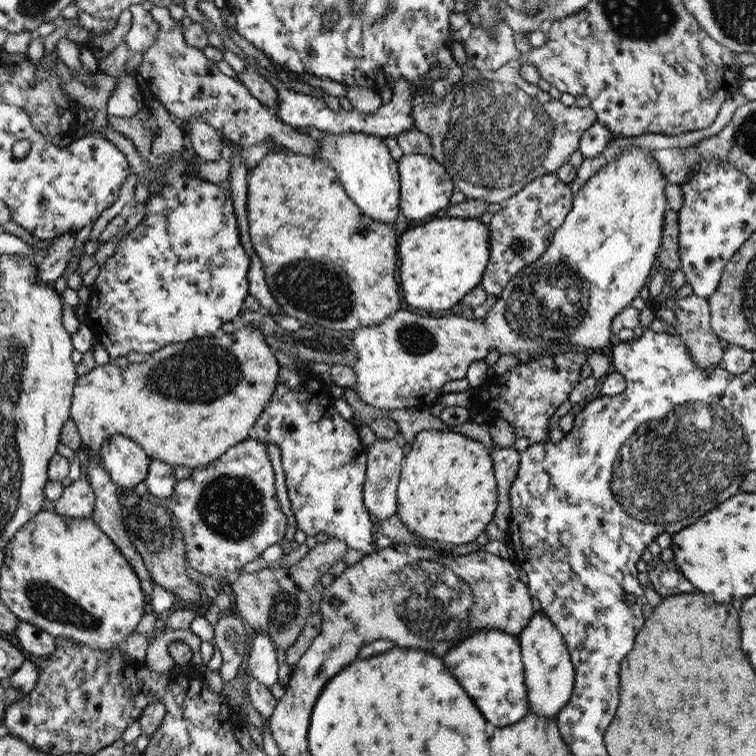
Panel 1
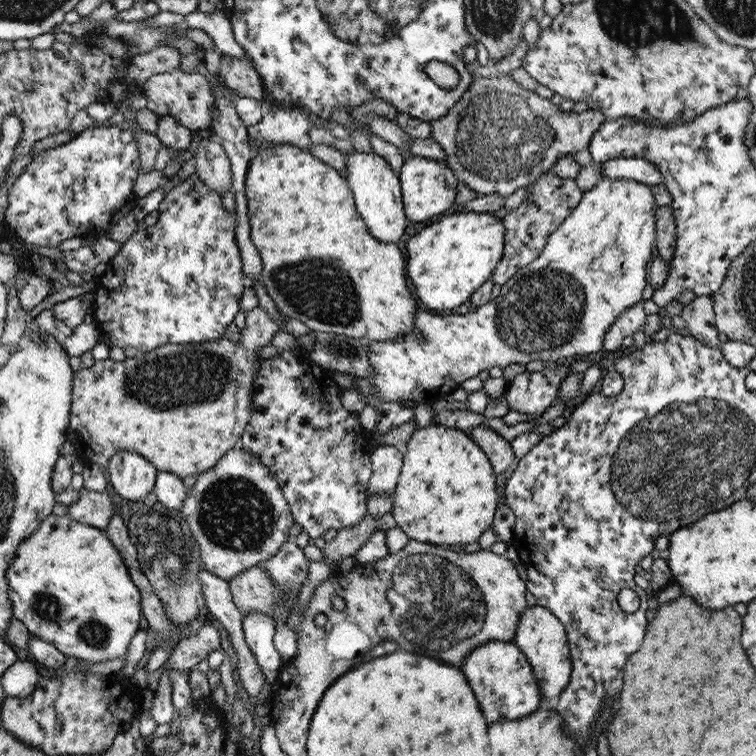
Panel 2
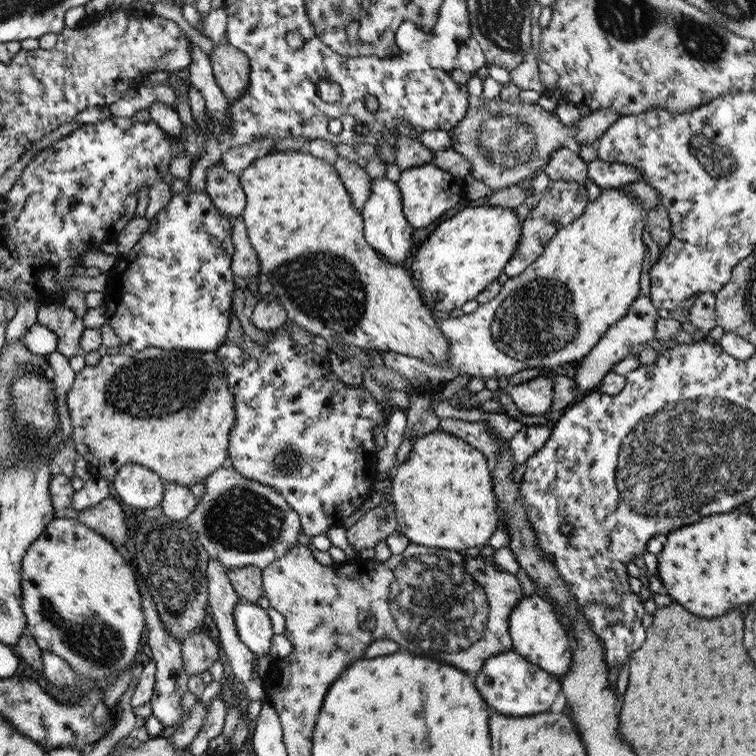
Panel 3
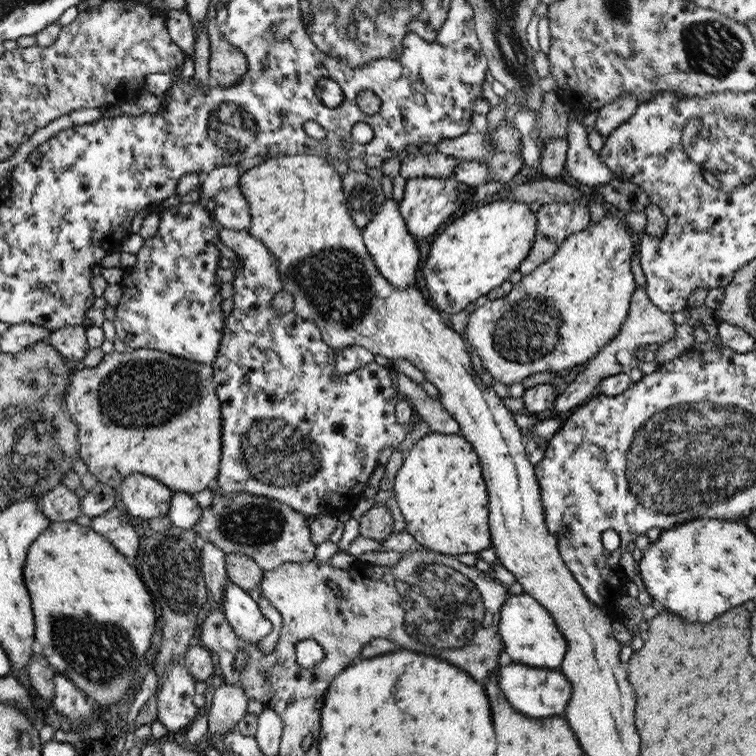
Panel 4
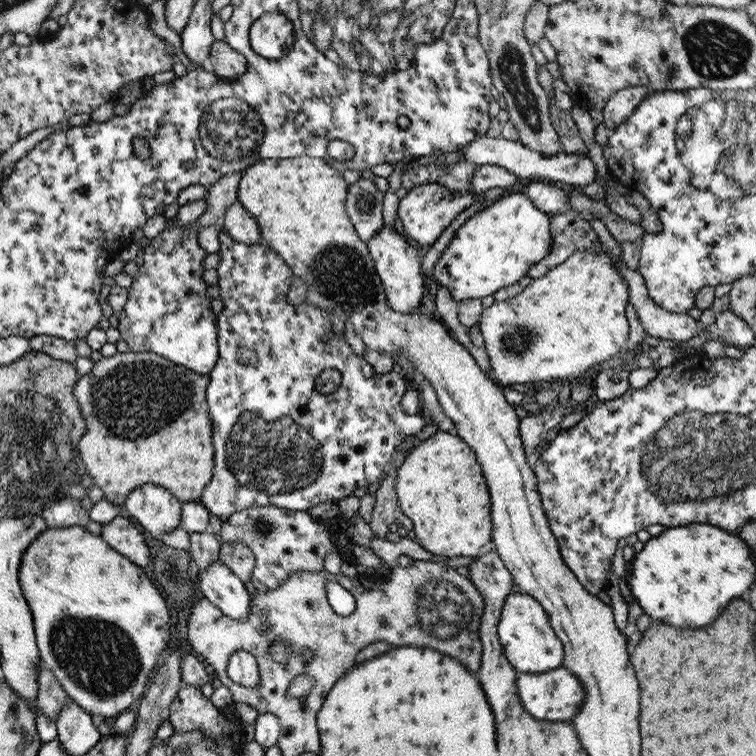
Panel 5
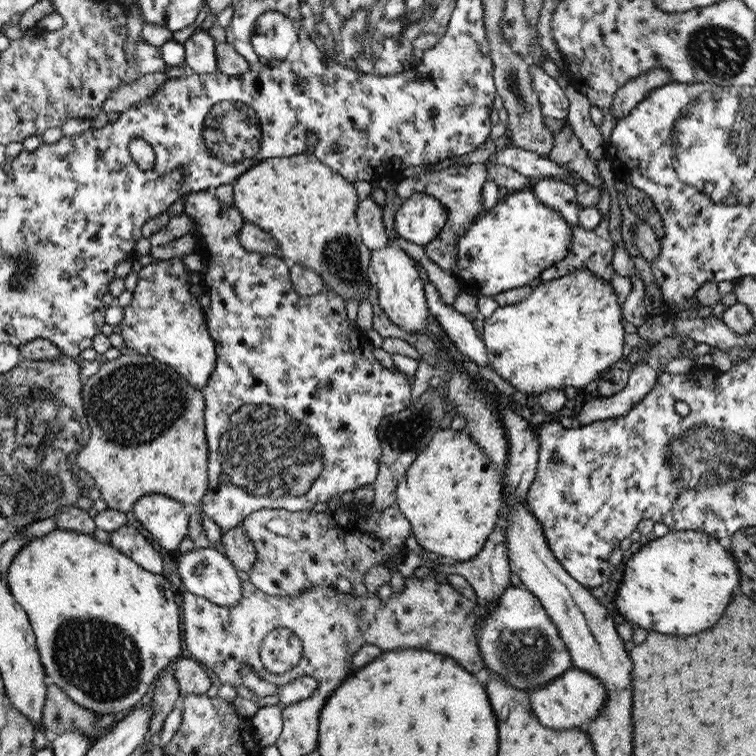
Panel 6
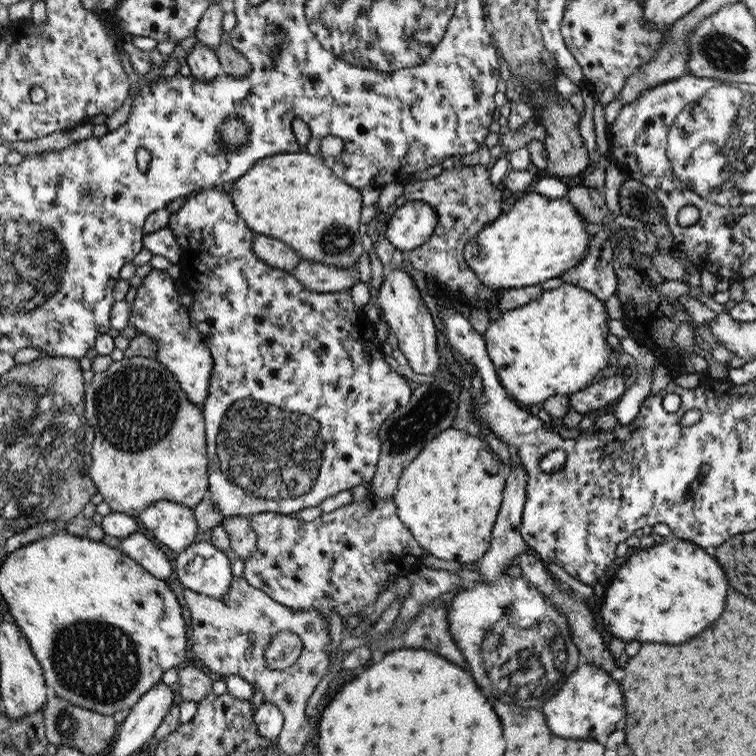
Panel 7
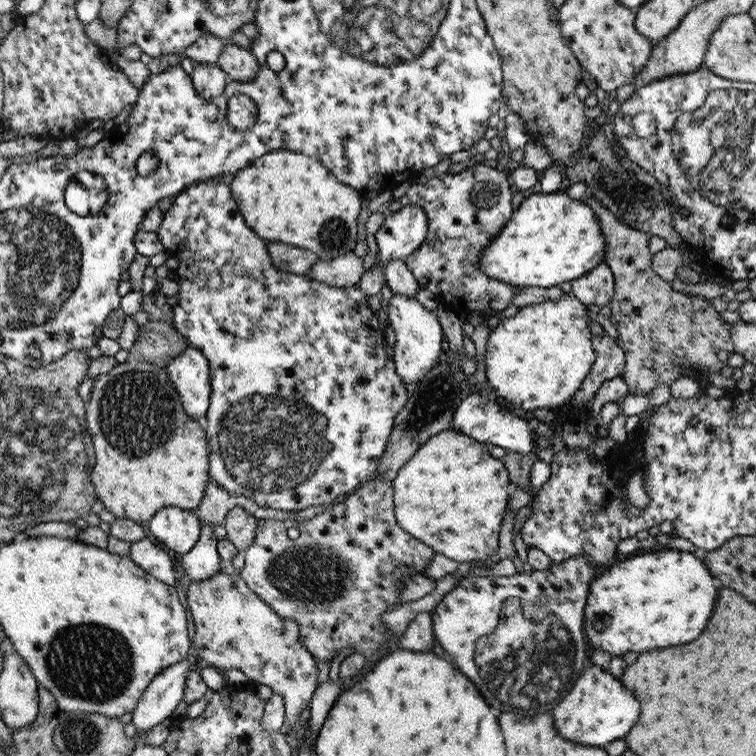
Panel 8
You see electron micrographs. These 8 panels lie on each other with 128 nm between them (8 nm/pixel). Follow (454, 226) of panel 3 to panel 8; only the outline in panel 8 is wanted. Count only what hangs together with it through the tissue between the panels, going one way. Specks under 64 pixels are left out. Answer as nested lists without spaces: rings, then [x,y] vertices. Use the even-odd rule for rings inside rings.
[[[526,193],[526,198],[506,221],[496,237],[480,251],[478,266],[490,278],[514,287],[548,288],[583,277],[606,258],[606,238],[600,230],[600,220],[585,202],[572,200],[566,193]]]

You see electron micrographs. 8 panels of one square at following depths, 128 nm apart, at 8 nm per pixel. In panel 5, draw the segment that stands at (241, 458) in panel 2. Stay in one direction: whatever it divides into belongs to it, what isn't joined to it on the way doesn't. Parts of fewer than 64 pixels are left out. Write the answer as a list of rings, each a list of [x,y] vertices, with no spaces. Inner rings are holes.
[[[254,505],[226,517],[221,522],[221,543],[243,543],[255,555],[255,568],[251,581],[256,591],[275,590],[290,573],[319,572],[324,570],[324,557],[332,545],[342,560],[354,560],[354,543],[346,530],[332,528],[327,522],[312,518],[309,511],[291,511],[274,505]]]

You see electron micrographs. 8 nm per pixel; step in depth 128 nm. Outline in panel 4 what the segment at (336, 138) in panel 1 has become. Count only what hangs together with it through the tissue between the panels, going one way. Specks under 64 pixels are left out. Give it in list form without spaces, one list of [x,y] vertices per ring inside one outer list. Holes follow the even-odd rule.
[[[392,197],[386,198],[382,203],[374,217],[363,228],[362,236],[378,271],[384,278],[388,279],[388,283],[394,287],[394,290],[404,289],[408,285],[415,284],[416,271],[420,262],[420,249],[417,245],[417,239],[408,231],[398,204]]]

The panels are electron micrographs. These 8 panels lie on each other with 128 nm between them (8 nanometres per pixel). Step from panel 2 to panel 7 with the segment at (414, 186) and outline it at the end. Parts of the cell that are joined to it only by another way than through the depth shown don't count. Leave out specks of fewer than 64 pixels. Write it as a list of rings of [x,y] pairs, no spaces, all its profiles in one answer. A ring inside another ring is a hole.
[[[421,200],[406,201],[386,223],[384,237],[396,250],[409,252],[434,234],[436,224],[436,211],[432,206]]]

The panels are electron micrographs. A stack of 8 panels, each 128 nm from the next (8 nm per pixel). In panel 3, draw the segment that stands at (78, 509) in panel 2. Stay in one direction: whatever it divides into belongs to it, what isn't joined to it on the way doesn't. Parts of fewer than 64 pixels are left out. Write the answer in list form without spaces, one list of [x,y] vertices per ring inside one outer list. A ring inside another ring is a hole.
[[[111,496],[100,501],[90,509],[80,511],[78,520],[91,530],[99,531],[104,538],[111,539],[115,546],[124,547],[128,538],[122,506]]]

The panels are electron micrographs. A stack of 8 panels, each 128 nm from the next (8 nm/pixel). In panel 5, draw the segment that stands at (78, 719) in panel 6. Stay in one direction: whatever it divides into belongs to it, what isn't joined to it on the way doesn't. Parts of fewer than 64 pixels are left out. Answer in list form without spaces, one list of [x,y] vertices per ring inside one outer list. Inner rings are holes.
[[[40,666],[39,708],[48,718],[54,720],[60,715],[62,707],[68,703],[69,696],[54,674]]]

